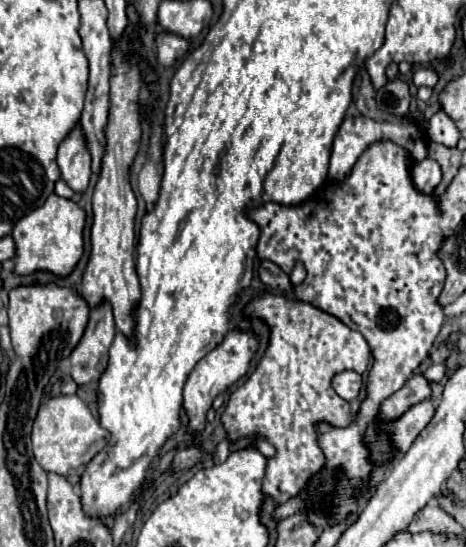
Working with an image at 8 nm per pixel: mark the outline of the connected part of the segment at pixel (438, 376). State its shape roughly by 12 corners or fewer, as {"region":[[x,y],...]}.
{"region":[[432,365],[424,373],[428,381],[444,381],[446,365]]}

